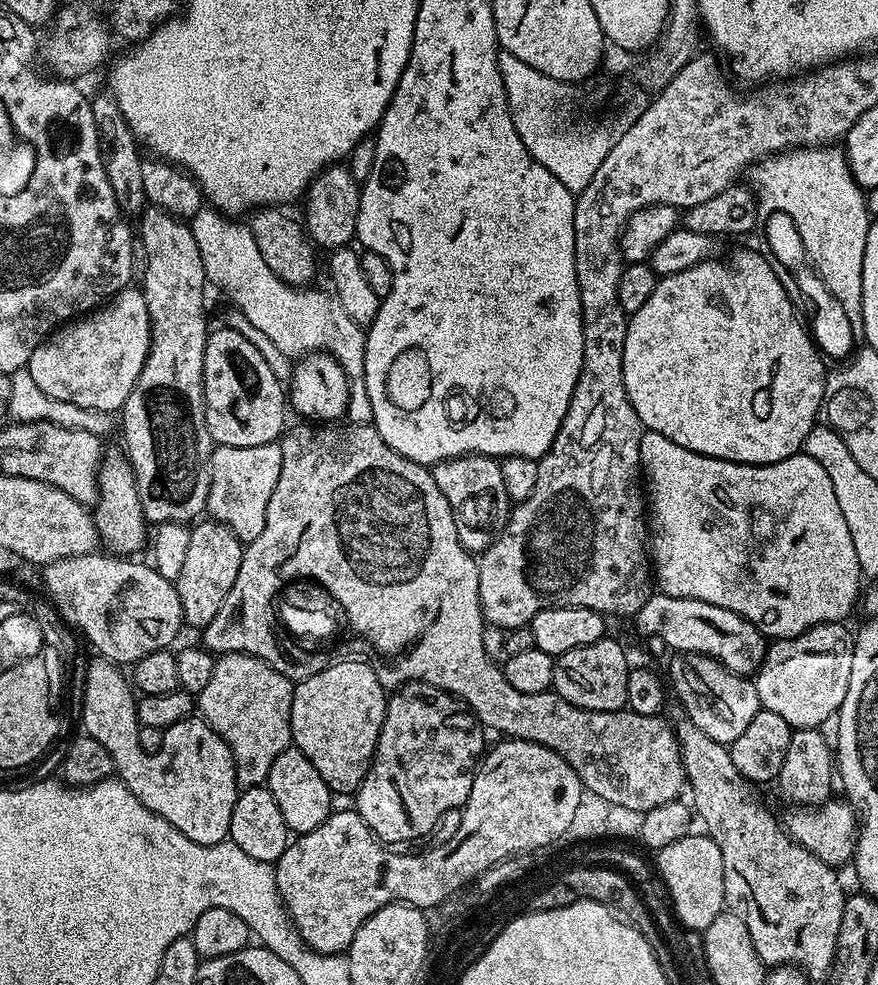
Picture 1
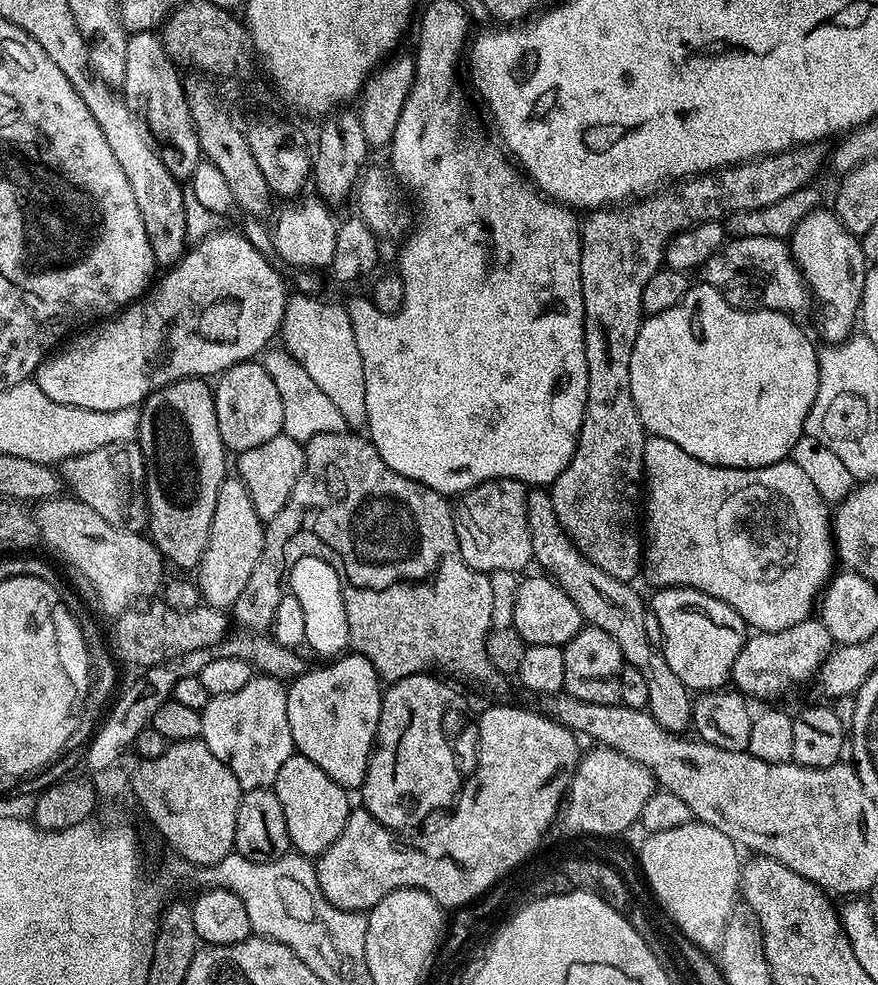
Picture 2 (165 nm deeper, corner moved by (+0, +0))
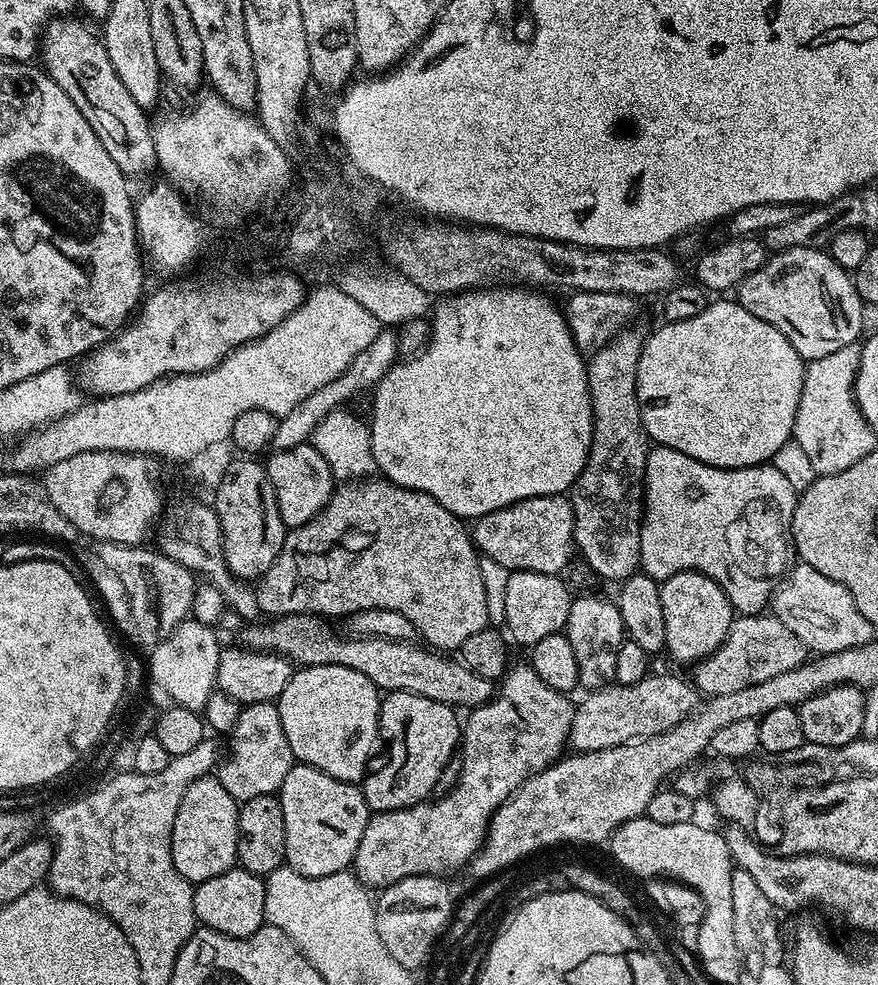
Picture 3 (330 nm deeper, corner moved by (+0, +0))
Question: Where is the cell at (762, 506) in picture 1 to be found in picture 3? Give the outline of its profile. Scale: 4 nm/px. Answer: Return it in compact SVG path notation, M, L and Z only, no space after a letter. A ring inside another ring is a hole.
M653 447L646 458L644 471L640 568L657 582L669 580L679 572L700 572L718 582L739 615L761 615L769 607L778 581L789 571L794 560L792 515L797 499L794 486L790 486L771 463L755 468L715 468L678 450Z

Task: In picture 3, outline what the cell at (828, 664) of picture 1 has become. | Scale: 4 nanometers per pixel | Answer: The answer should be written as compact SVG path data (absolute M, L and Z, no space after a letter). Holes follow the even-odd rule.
M737 615L722 646L695 665L694 687L697 693L705 697L734 694L738 690L746 690L746 686L766 682L774 678L774 674L786 674L786 670L794 670L799 664L805 663L809 656L810 653L798 638L798 634L788 629L786 622L782 622L777 616Z

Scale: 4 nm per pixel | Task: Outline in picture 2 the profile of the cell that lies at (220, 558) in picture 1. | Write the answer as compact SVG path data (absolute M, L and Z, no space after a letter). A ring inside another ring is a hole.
M226 478L218 490L208 545L194 572L194 583L207 607L228 610L238 602L250 574L254 574L254 566L258 566L258 558L262 558L265 527L244 483L238 478Z

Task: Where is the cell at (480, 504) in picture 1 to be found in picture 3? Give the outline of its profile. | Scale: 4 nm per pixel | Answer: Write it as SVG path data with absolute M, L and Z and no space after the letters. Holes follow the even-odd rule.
M567 495L539 496L526 498L522 502L514 502L502 510L494 510L490 514L481 516L471 525L470 535L481 556L494 558L502 566L514 572L541 572L551 576L560 576L567 566L568 559L574 556L576 535L574 534L574 510L571 499Z

